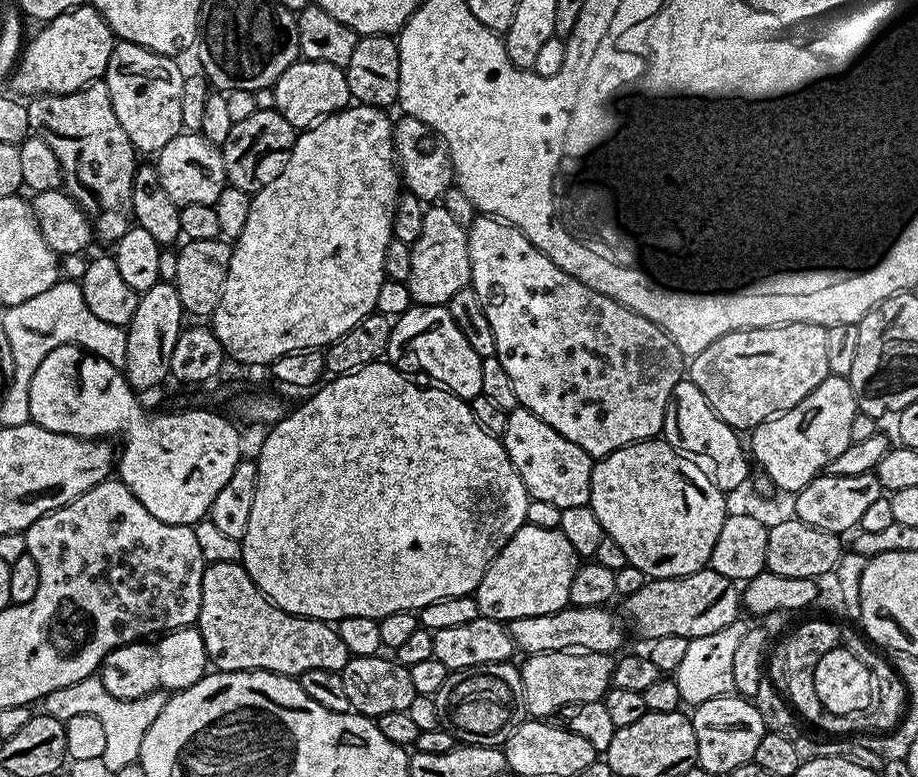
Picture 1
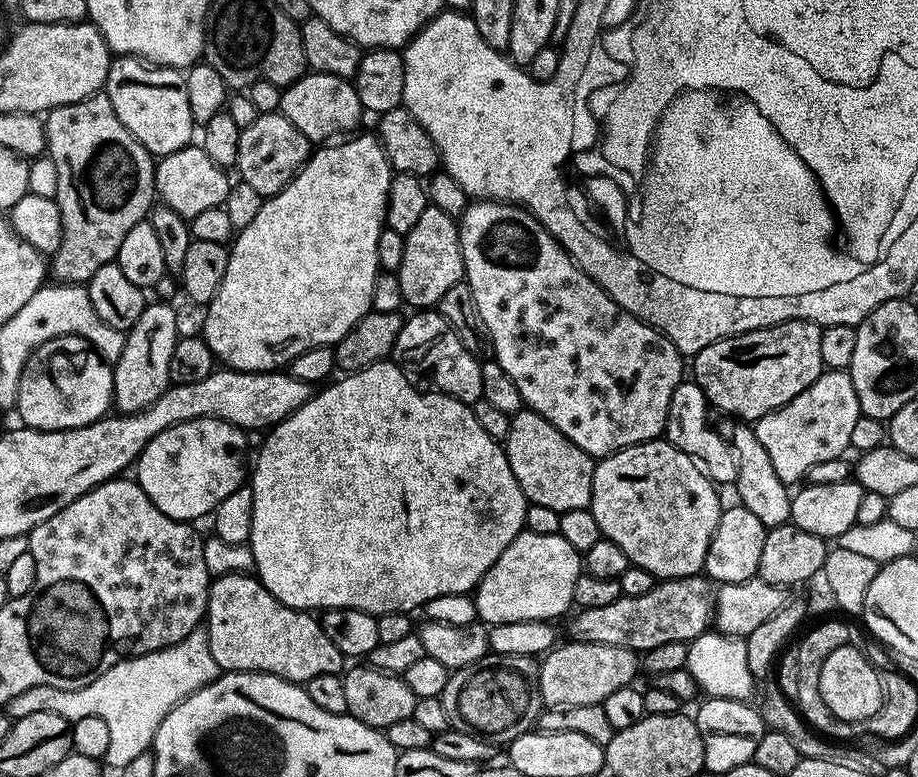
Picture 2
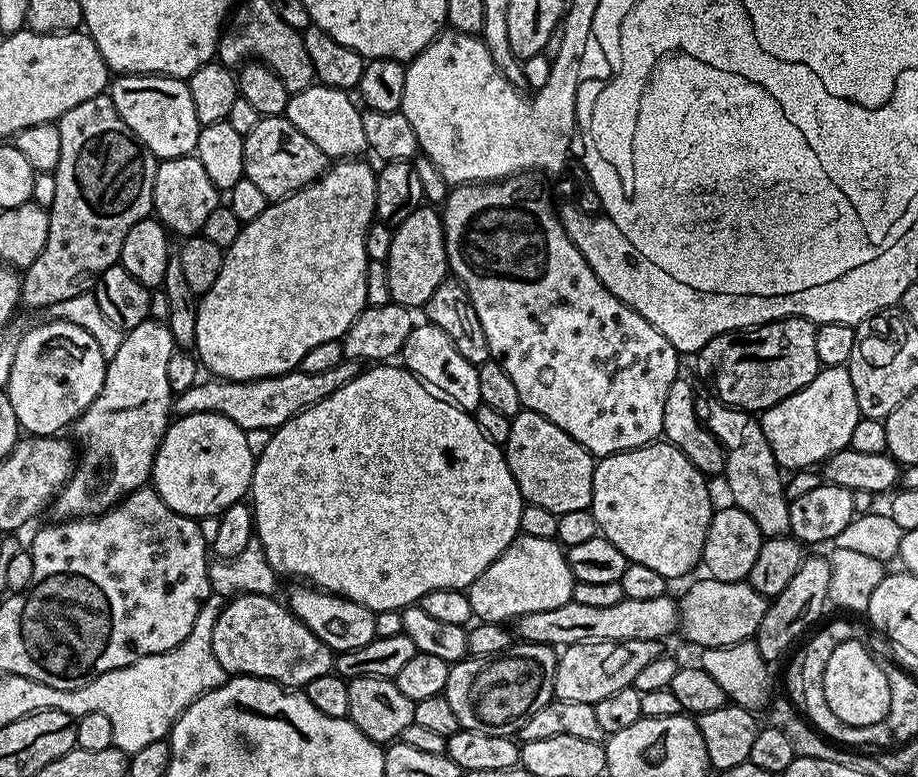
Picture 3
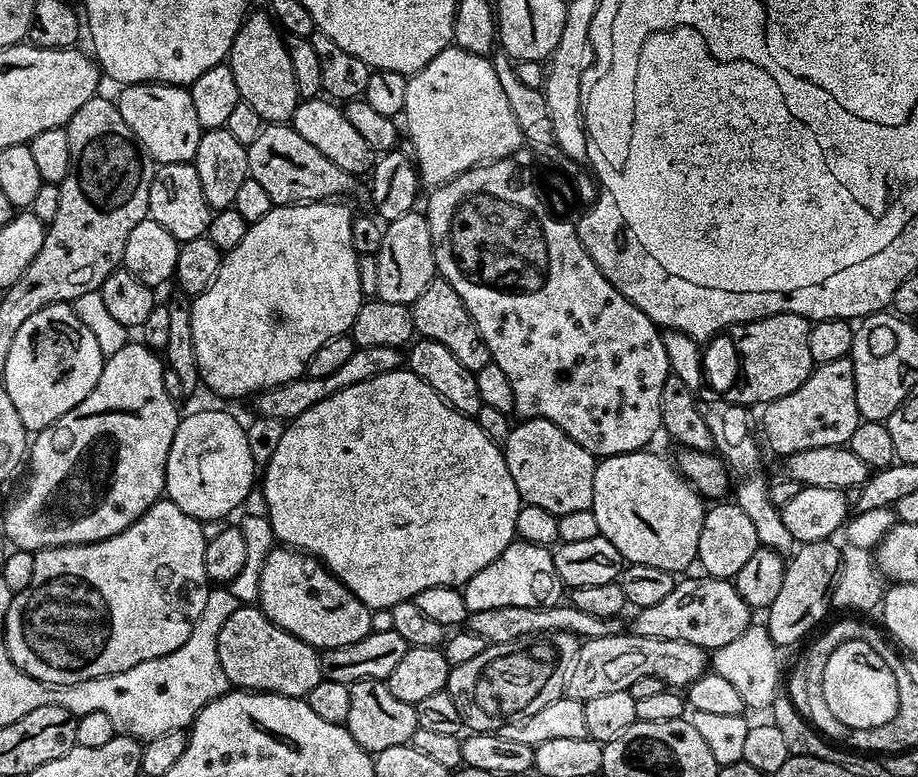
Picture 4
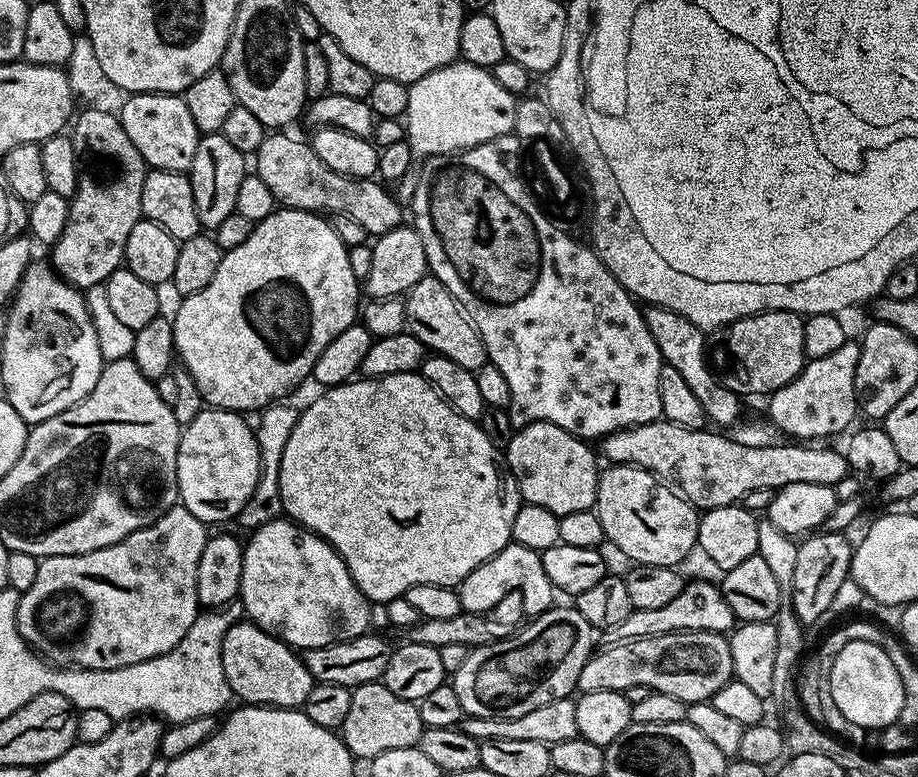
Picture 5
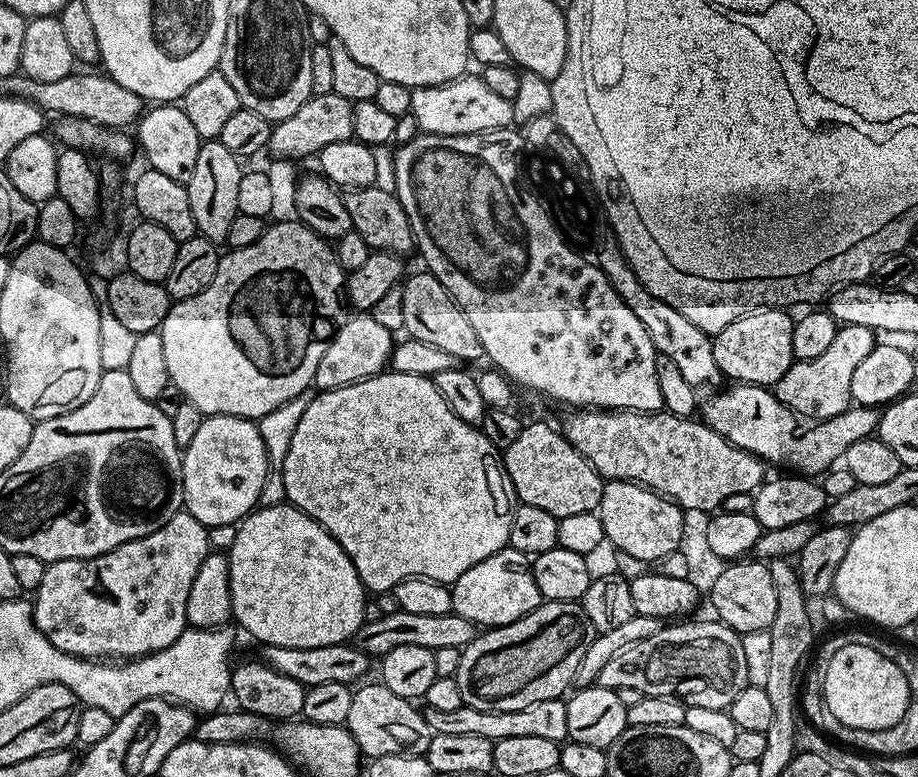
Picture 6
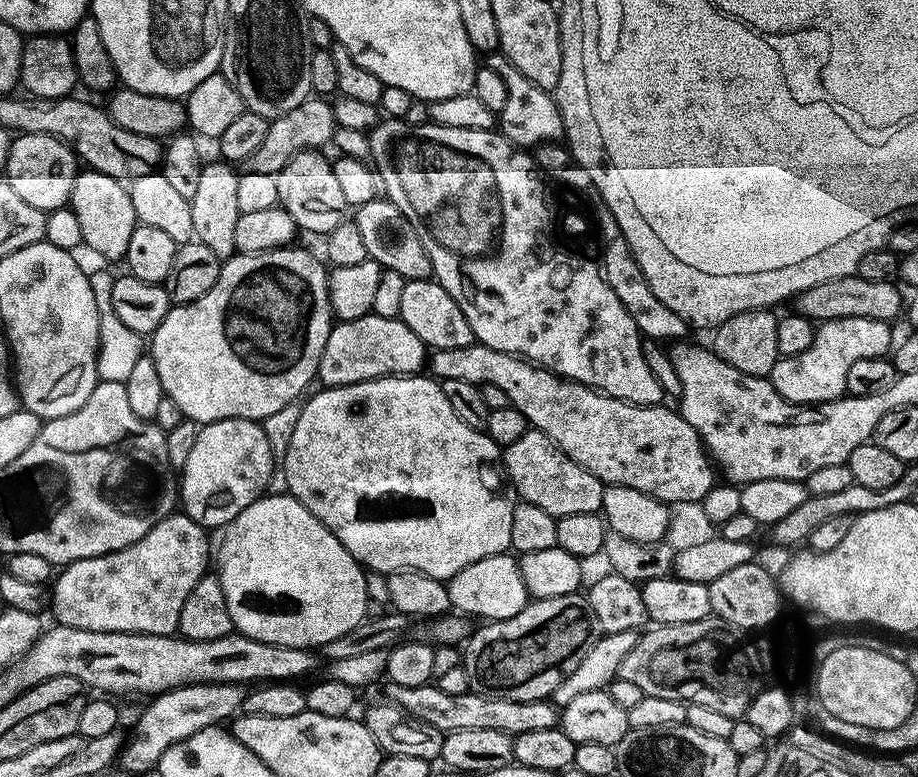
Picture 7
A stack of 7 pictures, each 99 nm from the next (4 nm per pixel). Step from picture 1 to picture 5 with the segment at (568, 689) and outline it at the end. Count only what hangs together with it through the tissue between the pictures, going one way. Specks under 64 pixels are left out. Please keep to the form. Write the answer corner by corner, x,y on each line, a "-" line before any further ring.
667,632
661,636
643,636
637,640
622,640
618,644
608,644
604,649
593,651
588,657
582,674
578,674
577,689
586,692
622,692
630,686
646,686
653,692
674,694
682,703
697,704
704,700
704,694
717,688
722,690
722,680
730,671
730,646
728,636
719,632

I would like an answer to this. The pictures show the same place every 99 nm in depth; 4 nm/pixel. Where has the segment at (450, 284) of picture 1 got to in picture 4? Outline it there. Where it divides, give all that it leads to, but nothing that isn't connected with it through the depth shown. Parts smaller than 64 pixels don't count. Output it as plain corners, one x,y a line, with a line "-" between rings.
419,211
408,212
402,218
391,221
384,228
382,246
374,253
376,258
376,281
378,290
376,296
386,302
412,305
430,286
430,282
437,279
436,259
434,258
433,234
429,221
419,216

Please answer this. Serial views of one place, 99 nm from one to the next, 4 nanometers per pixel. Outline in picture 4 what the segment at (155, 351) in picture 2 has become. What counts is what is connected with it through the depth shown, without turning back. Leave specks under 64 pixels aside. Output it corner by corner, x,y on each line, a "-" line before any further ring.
130,342
126,346
122,346
122,350
118,350
118,354
105,359
104,369
94,390
90,390
90,394
86,394
86,398
82,398
82,402
78,402
78,406
74,406
74,410
62,414
62,418
58,418
50,426
46,426
41,432
35,433
31,437
30,447
26,453
28,481
25,482
24,489
17,494
16,501
4,512
2,532
7,536
9,545
35,554
44,548
70,548
74,544
93,544
126,530
134,521
142,518
142,514
146,514
146,510
150,510
150,506
154,506
162,499
166,492
166,460
170,454
170,442
174,442
176,427
182,419
181,413
176,413
177,401
170,394
166,394
165,371
165,361
155,351
150,350
143,342

